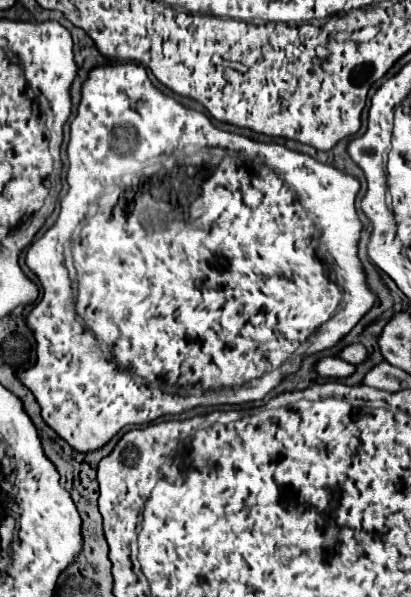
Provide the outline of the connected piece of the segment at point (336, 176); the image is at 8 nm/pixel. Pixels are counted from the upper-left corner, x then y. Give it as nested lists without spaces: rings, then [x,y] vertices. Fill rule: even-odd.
[[[122,62],[122,64],[100,66],[90,72],[88,80],[82,86],[82,100],[78,106],[78,116],[70,124],[68,162],[70,162],[70,166],[68,166],[70,190],[60,202],[60,206],[62,206],[60,216],[58,216],[56,224],[28,248],[28,254],[26,254],[26,264],[40,278],[44,296],[28,316],[28,326],[34,330],[36,344],[38,344],[38,348],[36,348],[38,360],[36,360],[34,368],[30,368],[28,372],[22,374],[22,384],[26,384],[32,390],[32,394],[36,396],[36,400],[42,408],[44,422],[60,438],[64,438],[68,444],[72,444],[74,450],[88,452],[88,450],[102,448],[120,428],[124,428],[128,424],[148,424],[148,422],[156,420],[158,416],[182,414],[184,410],[190,410],[194,406],[209,407],[226,404],[235,406],[258,402],[274,386],[278,386],[278,382],[286,374],[296,373],[304,356],[317,354],[335,346],[344,334],[348,334],[356,326],[356,322],[373,307],[376,301],[375,294],[369,291],[364,268],[358,260],[358,240],[360,240],[360,230],[362,230],[362,222],[358,220],[358,214],[354,208],[354,198],[360,190],[358,180],[354,176],[350,176],[334,166],[322,164],[306,154],[288,150],[278,144],[260,144],[250,138],[244,138],[244,136],[238,136],[232,132],[224,132],[224,130],[212,126],[208,116],[204,116],[202,112],[184,108],[180,102],[176,102],[174,98],[170,98],[170,96],[162,94],[158,88],[154,88],[150,78],[146,76],[144,66],[138,66],[132,62]],[[188,148],[192,148],[194,152],[186,154],[184,150],[188,150]],[[212,148],[228,150],[228,156],[224,156],[224,160],[220,160],[220,156],[208,156],[208,152],[216,152]],[[102,340],[108,344],[108,350],[112,354],[112,360],[116,360],[116,364],[106,358],[106,344]],[[120,368],[126,368],[132,374],[126,374]],[[150,382],[158,382],[160,386],[174,386],[174,388],[178,388],[178,392],[166,392],[158,384],[150,384]],[[182,390],[196,390],[196,392],[182,396]]]

